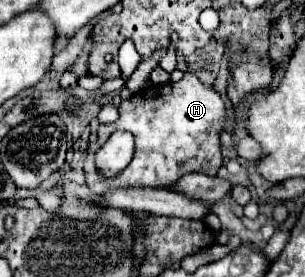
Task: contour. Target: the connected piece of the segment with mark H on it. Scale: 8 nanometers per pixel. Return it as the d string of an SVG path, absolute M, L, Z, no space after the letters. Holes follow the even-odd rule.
M186 72L182 80L174 84L170 82L164 86L142 88L132 98L122 100L120 118L114 124L102 124L98 130L98 142L88 146L88 158L84 164L86 184L94 194L104 194L108 188L170 186L182 174L190 172L216 176L218 168L222 166L222 154L218 146L226 122L228 116L222 96L212 86L204 86L192 72ZM116 130L130 130L136 136L136 154L118 176L102 178L94 166L94 156Z

